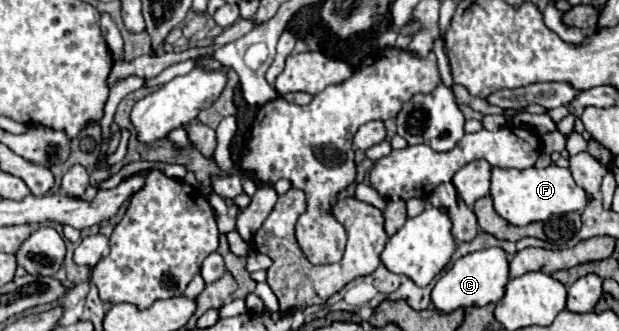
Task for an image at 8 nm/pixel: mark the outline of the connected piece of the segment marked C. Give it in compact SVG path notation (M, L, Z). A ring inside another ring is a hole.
M487 248L479 252L471 252L459 258L435 284L431 292L431 300L435 308L443 314L453 312L457 308L469 306L487 306L491 302L499 302L505 294L505 286L509 282L509 260L503 248Z

